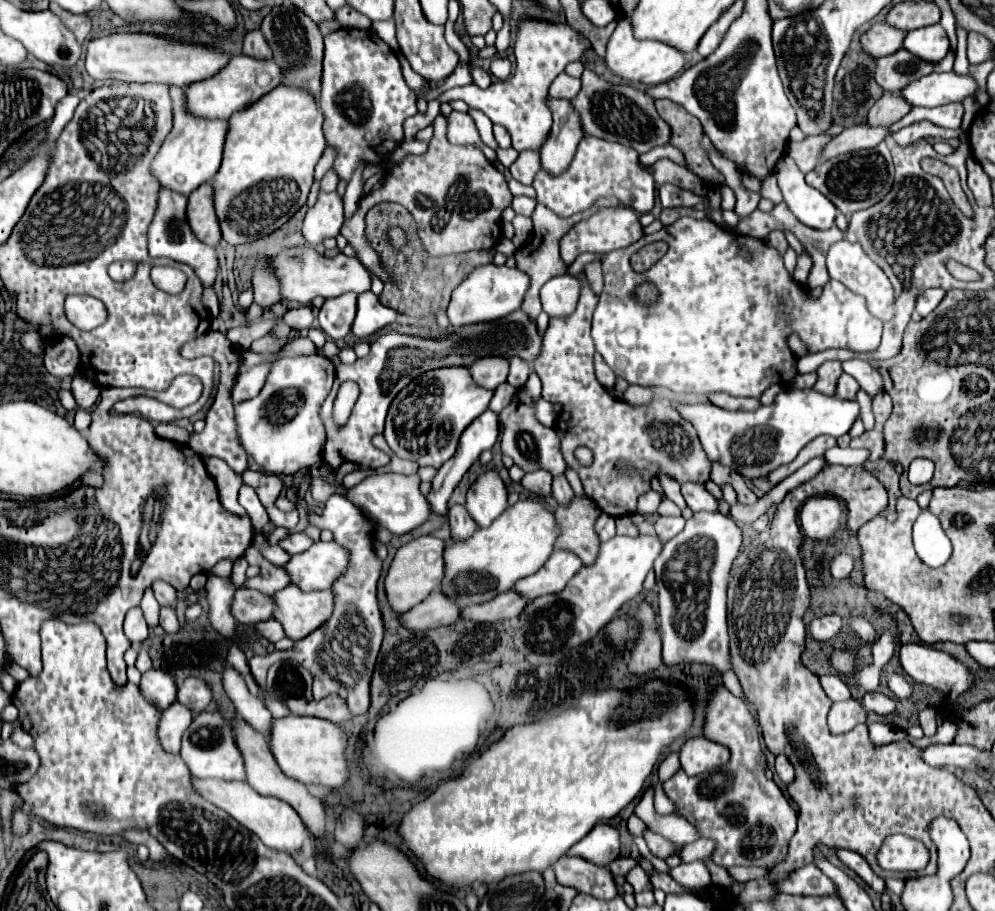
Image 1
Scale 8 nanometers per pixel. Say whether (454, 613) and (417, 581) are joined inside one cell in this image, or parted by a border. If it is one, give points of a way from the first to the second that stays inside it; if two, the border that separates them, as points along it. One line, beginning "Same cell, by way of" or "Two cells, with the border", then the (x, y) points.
Two cells, with the border (402, 613), (406, 613), (408, 612), (408, 610), (415, 608), (418, 604), (420, 604), (420, 602), (423, 602), (436, 588), (441, 587)

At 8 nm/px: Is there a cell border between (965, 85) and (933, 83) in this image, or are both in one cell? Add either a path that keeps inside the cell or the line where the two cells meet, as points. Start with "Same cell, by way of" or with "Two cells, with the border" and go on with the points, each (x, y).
Same cell, by way of (949, 83)

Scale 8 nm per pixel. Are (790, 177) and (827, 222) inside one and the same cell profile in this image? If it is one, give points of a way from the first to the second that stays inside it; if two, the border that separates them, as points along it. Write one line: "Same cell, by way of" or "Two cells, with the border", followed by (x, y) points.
Same cell, by way of (800, 190), (815, 213), (828, 217)

